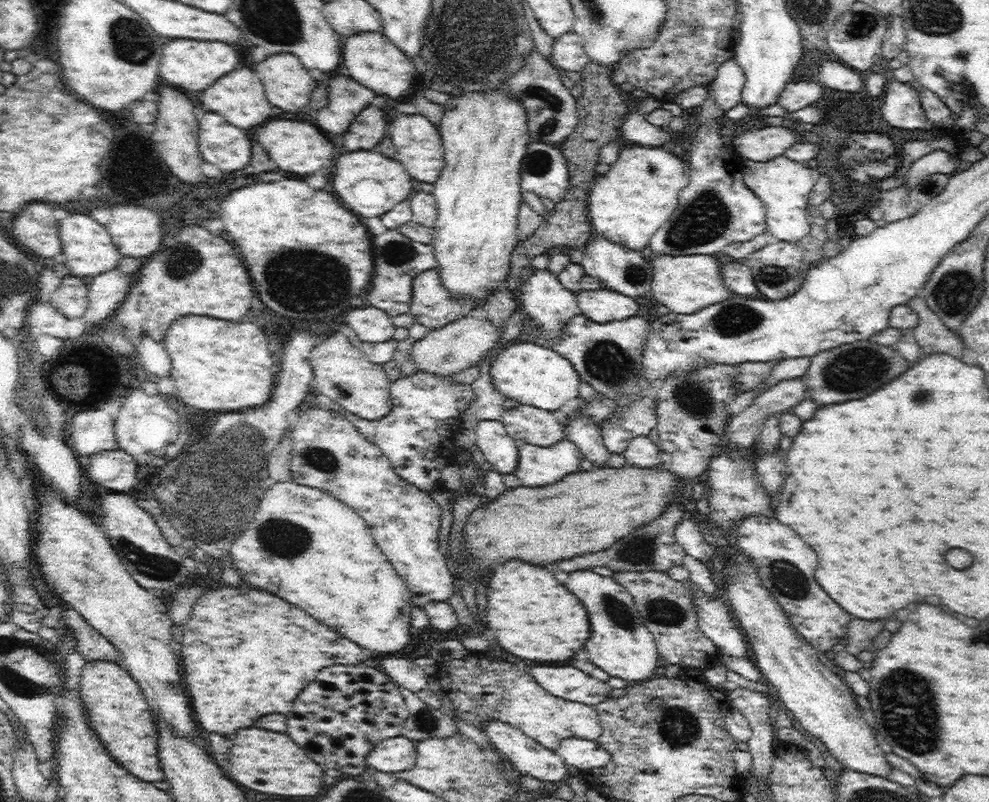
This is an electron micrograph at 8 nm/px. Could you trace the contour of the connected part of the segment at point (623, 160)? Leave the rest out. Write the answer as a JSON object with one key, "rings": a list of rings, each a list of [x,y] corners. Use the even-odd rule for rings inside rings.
{"rings":[[[626,145],[619,149],[617,161],[610,169],[595,179],[588,192],[588,216],[592,228],[598,235],[606,237],[612,243],[622,244],[635,251],[649,246],[650,239],[674,212],[679,201],[679,192],[689,182],[689,169],[674,152],[668,152],[662,147],[647,147],[644,145]]]}

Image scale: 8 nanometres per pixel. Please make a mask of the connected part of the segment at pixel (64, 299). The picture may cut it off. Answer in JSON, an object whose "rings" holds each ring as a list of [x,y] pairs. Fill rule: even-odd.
{"rings":[[[74,276],[62,278],[61,284],[62,286],[58,286],[51,294],[49,303],[68,319],[83,317],[89,301],[87,297],[89,286]]]}

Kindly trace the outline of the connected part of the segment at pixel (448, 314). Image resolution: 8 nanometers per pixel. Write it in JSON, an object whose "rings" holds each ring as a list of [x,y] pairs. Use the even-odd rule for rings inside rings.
{"rings":[[[437,268],[420,272],[413,281],[413,293],[409,314],[428,330],[468,316],[478,302],[471,298],[455,298],[444,288],[442,275]]]}

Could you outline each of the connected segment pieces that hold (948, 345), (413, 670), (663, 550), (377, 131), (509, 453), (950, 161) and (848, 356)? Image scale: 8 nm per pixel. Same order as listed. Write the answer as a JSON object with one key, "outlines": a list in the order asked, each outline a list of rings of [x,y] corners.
{"outlines":[[[[922,296],[914,297],[908,302],[910,308],[918,313],[919,322],[912,333],[926,355],[946,352],[960,358],[965,346],[957,331],[951,331],[940,320],[940,317],[927,305]]],[[[388,655],[382,659],[380,668],[391,676],[397,686],[407,688],[412,692],[417,693],[429,685],[434,685],[434,681],[424,673],[420,666],[414,663],[413,659]]],[[[672,503],[666,507],[666,510],[658,518],[635,528],[636,530],[628,534],[628,537],[615,542],[608,550],[602,550],[602,552],[596,552],[596,554],[576,556],[572,560],[558,562],[556,566],[560,570],[564,570],[564,572],[582,570],[582,568],[594,568],[596,566],[609,568],[614,572],[624,572],[624,570],[633,570],[634,572],[648,572],[648,570],[667,572],[674,565],[683,566],[682,562],[684,562],[687,552],[675,540],[674,534],[676,526],[684,520],[684,514],[686,514],[686,511],[683,507],[677,503]]],[[[368,106],[360,112],[356,122],[344,134],[344,146],[348,152],[354,150],[370,150],[374,148],[386,134],[386,114],[378,106]]],[[[479,420],[473,436],[482,460],[490,462],[501,474],[515,473],[518,441],[507,433],[501,420]]],[[[935,150],[932,153],[925,154],[920,160],[916,160],[912,164],[910,172],[907,172],[906,178],[902,181],[911,191],[924,177],[931,174],[954,174],[958,172],[957,162],[959,158],[959,156],[950,155],[947,151],[942,150]]],[[[866,339],[841,344],[827,351],[820,351],[811,357],[810,366],[805,373],[804,382],[809,398],[818,404],[836,404],[846,400],[860,400],[880,386],[892,382],[910,368],[908,361],[894,349]]]]}

